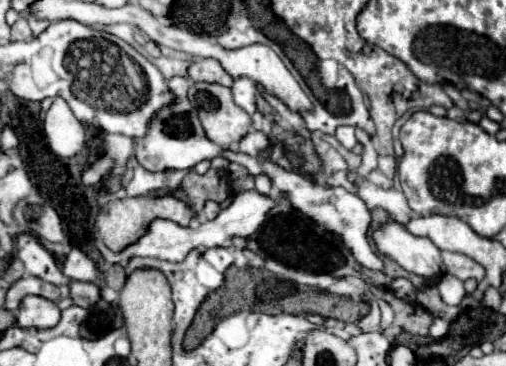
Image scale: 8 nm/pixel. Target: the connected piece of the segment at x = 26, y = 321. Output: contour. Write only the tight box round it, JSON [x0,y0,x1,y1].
[17,295,61,329]

